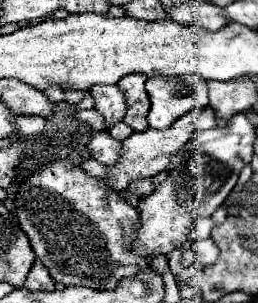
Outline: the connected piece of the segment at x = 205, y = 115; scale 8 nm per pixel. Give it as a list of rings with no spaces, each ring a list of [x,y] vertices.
[[[202,107],[202,109],[192,109],[190,113],[184,113],[184,117],[180,117],[178,121],[174,121],[168,129],[164,131],[156,131],[156,129],[146,129],[142,133],[132,133],[128,139],[122,141],[122,161],[118,161],[118,165],[110,167],[110,175],[108,175],[108,185],[112,189],[124,191],[126,185],[134,179],[140,177],[154,177],[160,171],[170,169],[172,165],[172,155],[178,153],[194,135],[194,131],[208,131],[208,129],[216,129],[216,111],[212,107]]]

